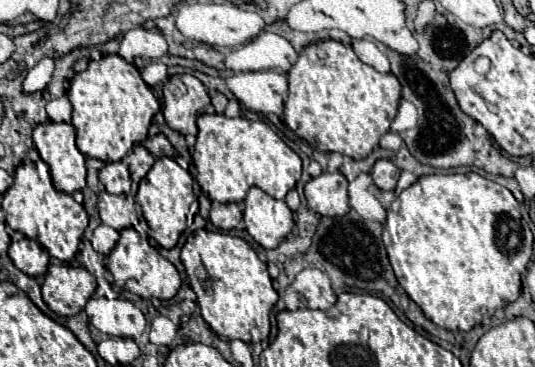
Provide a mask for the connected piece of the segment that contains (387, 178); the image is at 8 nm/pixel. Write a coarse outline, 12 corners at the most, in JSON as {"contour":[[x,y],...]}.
{"contour":[[377,160],[371,170],[381,190],[395,190],[401,170],[391,160]]}

